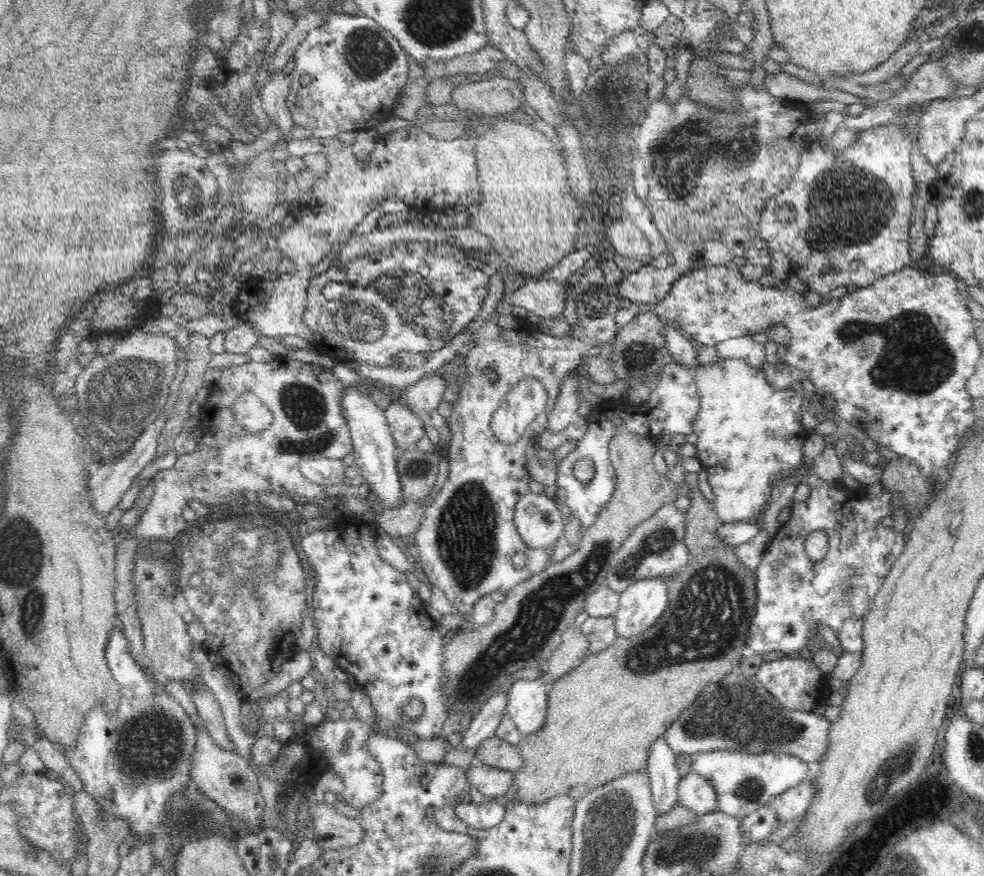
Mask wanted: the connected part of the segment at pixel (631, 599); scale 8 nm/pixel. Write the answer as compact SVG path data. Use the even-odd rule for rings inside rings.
M658 577L636 580L619 594L619 600L620 605L614 615L616 634L622 637L633 637L649 629L668 607L668 579Z

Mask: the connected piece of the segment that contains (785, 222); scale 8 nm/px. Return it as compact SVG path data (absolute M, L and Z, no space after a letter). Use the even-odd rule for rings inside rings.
M896 118L884 125L861 130L858 138L852 146L840 148L834 144L834 138L819 135L815 140L810 140L806 146L807 151L801 155L798 170L795 170L794 178L790 185L778 195L769 198L764 205L763 212L761 213L760 236L766 246L767 252L775 252L781 250L790 256L792 260L792 274L796 274L798 278L804 280L804 284L808 290L817 292L820 296L828 296L832 290L839 286L870 286L872 282L876 282L878 278L892 274L896 270L913 266L914 262L911 258L909 249L910 240L910 226L914 220L914 211L912 211L912 198L915 192L916 183L912 177L912 167L910 165L910 149L912 146L910 138L900 129L900 122Z

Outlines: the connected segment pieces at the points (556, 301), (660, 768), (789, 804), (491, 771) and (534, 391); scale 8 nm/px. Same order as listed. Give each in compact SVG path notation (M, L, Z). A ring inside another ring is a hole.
M554 279L527 280L523 286L517 288L512 294L510 294L508 300L512 305L526 308L529 315L535 320L552 318L553 321L563 322L562 313L564 312L564 308L566 308L566 291L564 291L564 286Z
M662 735L650 744L646 760L646 769L650 777L650 795L657 816L668 814L672 812L674 806L679 806L678 782L681 778L677 765L679 756L672 752L665 735Z
M813 775L798 786L786 789L771 802L740 820L742 842L760 842L775 834L774 829L808 811L816 794Z
M474 761L468 766L468 781L484 796L504 796L514 784L514 773Z
M524 378L492 414L490 427L504 444L514 444L547 406L547 391L536 378Z

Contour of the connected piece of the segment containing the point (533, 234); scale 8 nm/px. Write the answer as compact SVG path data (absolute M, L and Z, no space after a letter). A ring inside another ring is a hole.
M502 120L488 125L490 130L476 144L475 166L484 196L475 221L476 229L489 238L494 250L506 250L498 254L514 271L542 276L582 244L582 208L570 192L562 154L544 133L532 125Z

